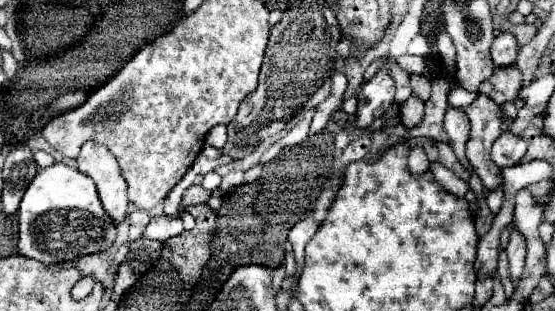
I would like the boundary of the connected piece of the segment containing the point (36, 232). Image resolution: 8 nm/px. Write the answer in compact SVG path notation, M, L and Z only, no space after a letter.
M52 164L38 170L18 210L18 250L42 264L74 262L76 258L110 250L116 240L116 222L102 208L94 182L66 164Z

